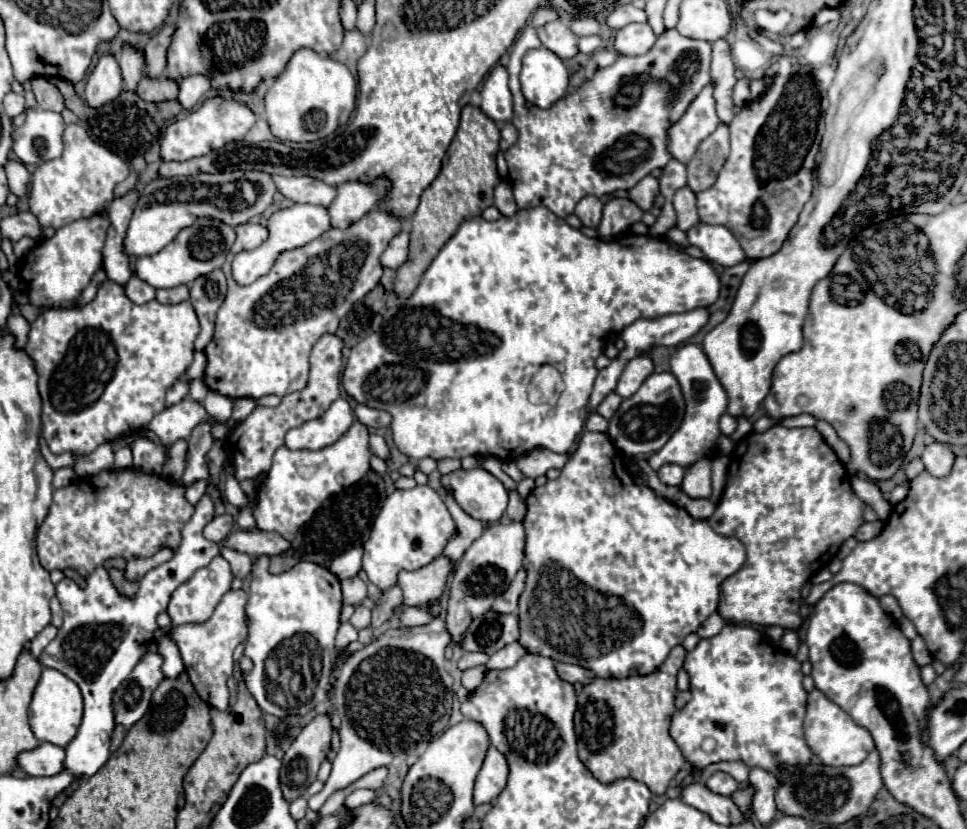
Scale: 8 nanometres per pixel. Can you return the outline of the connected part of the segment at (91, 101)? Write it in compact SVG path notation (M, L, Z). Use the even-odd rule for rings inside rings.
M101 56L91 72L85 88L85 104L89 108L101 108L109 100L115 100L123 92L123 80L119 64L113 56Z

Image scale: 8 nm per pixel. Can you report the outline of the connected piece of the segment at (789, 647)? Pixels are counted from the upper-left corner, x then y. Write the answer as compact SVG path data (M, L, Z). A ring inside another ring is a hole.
M785 630L781 639L781 648L795 656L799 648L798 634L795 630Z

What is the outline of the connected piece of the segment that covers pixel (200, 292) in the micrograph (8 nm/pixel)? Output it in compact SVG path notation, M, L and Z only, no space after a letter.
M213 270L209 276L201 276L191 284L191 304L199 316L201 332L215 330L215 316L227 294L227 282L221 270Z

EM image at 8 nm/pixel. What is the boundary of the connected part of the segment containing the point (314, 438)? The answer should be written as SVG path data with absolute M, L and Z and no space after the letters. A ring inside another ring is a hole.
M337 398L321 418L309 420L299 428L291 428L287 432L285 444L291 450L319 450L331 446L351 428L353 420L355 416L349 402Z

